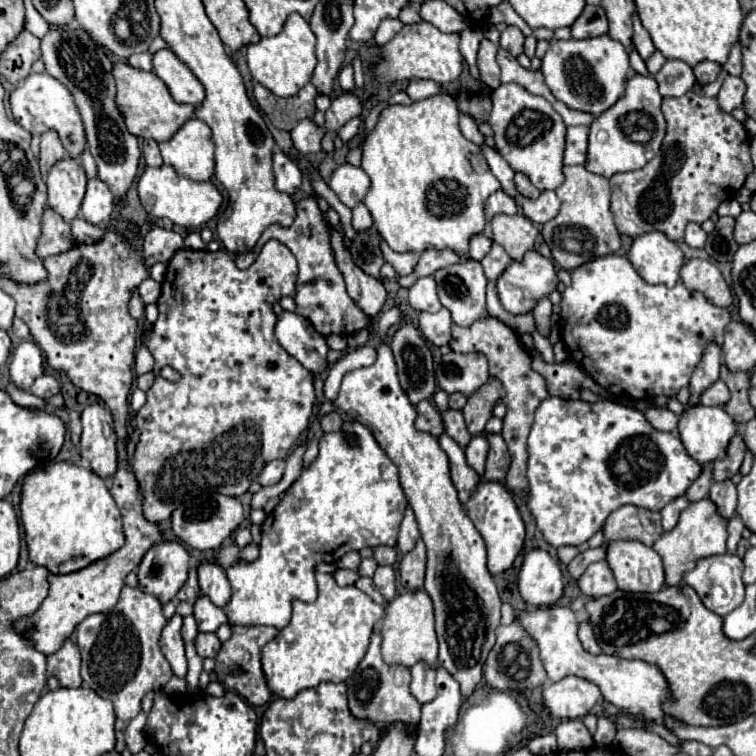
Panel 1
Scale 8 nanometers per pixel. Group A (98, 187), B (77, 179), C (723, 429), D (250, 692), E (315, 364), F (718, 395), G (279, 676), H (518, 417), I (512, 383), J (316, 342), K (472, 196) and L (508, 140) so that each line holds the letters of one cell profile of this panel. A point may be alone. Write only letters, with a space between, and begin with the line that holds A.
A
B
C
D
E J
F
G
H I
K
L

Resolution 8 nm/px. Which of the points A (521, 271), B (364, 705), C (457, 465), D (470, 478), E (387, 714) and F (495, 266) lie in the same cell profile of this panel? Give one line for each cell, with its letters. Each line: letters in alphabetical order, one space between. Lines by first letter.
A
B E
C D
F

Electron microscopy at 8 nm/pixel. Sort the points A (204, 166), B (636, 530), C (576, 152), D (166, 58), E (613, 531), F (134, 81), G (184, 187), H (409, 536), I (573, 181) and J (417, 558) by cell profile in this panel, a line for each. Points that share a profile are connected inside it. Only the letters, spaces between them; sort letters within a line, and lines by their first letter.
A
B E
C
D
F
G
H
I
J

